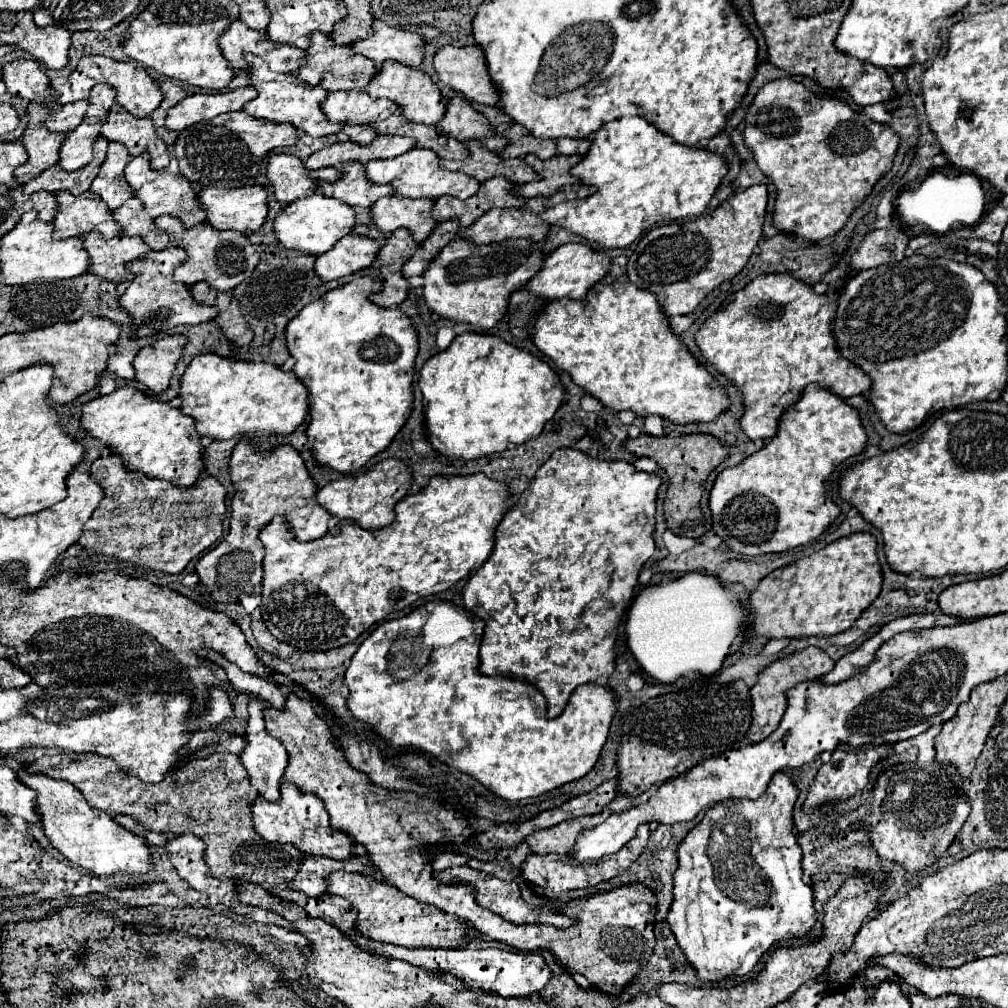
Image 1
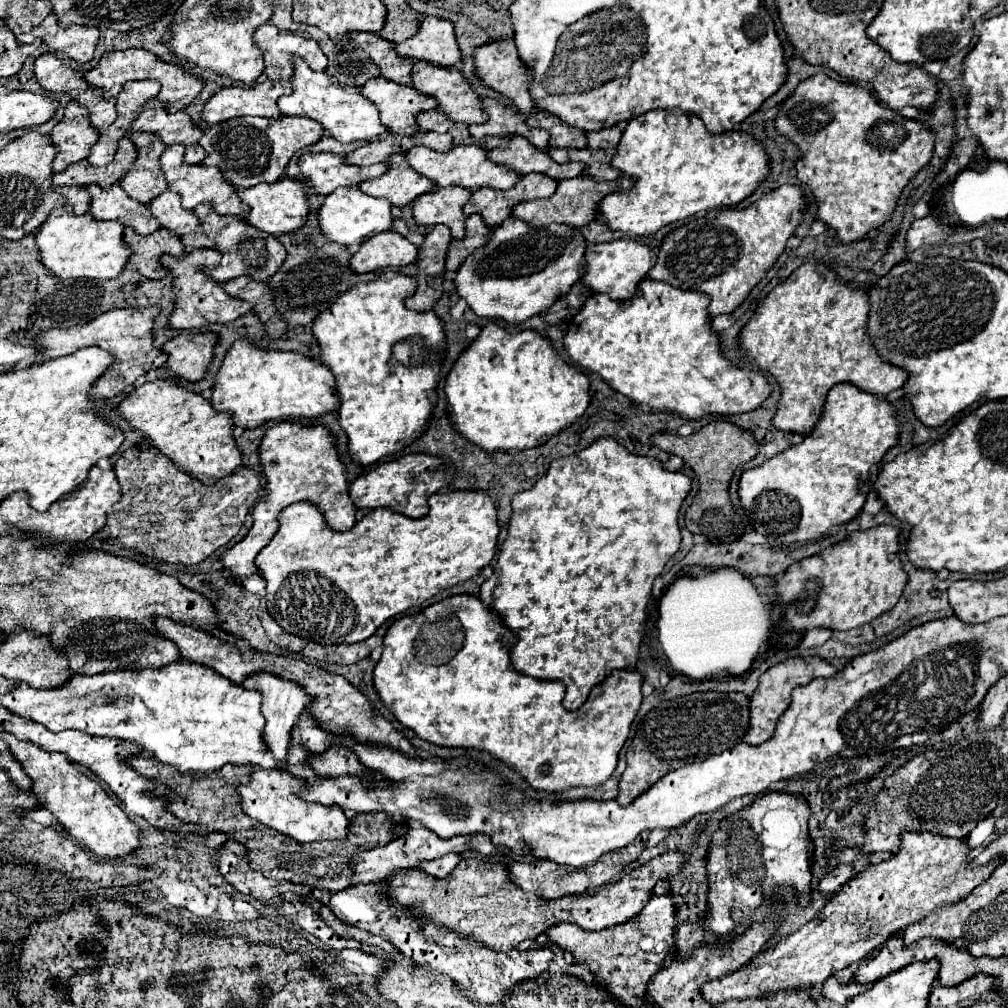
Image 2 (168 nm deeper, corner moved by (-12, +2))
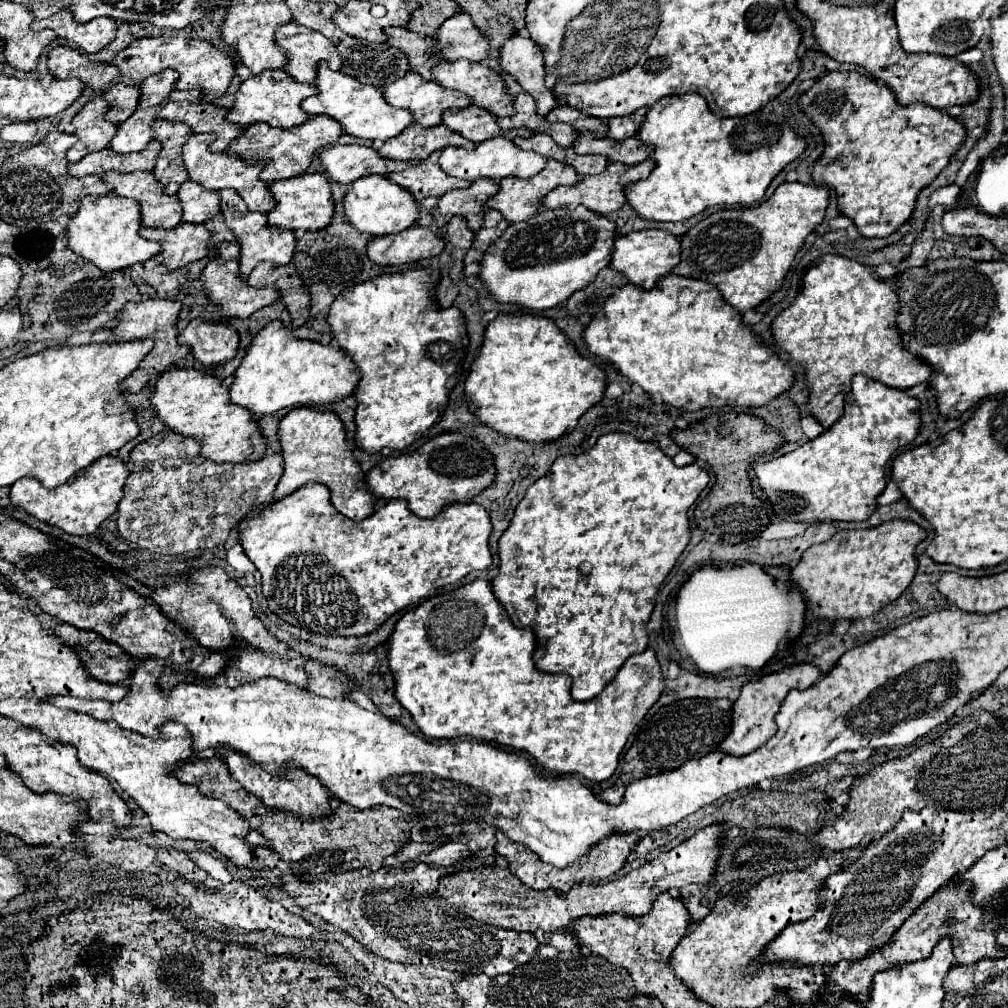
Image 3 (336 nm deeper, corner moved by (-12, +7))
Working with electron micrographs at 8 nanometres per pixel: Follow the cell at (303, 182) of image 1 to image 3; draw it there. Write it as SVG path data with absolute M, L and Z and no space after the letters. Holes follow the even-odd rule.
M334 146L326 148L322 152L322 164L326 172L340 184L350 184L362 176L370 174L390 174L390 172L400 172L412 164L420 164L418 160L414 162L398 162L390 158L382 158L378 150L370 146Z

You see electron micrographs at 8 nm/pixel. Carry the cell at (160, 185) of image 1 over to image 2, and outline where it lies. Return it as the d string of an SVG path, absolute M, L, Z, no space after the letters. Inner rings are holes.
M170 145L164 149L164 153L160 155L160 169L166 177L168 189L174 189L180 199L182 199L182 207L184 209L194 209L196 205L204 203L204 201L212 201L212 209L216 215L244 215L248 213L248 207L244 211L244 203L236 197L236 187L228 185L220 173L220 169L216 167L202 167L202 165L186 165L182 161L184 157L184 145Z

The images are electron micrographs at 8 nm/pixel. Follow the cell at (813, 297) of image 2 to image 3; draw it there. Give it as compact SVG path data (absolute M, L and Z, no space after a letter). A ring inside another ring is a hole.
M826 254L818 266L812 266L806 272L806 284L802 284L800 294L796 296L794 304L786 308L776 320L772 322L772 332L776 342L790 354L792 360L800 362L808 372L810 382L810 404L808 410L812 416L818 418L818 422L828 428L832 426L844 412L844 402L830 402L834 396L848 394L850 382L854 374L866 374L886 386L894 386L900 390L908 390L916 384L928 382L932 376L932 366L928 366L924 360L910 356L910 352L902 346L900 330L898 330L898 288L880 276L870 266L864 266L856 260Z

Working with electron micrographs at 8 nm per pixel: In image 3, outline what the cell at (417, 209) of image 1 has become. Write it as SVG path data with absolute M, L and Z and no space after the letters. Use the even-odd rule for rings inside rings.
M490 178L476 180L466 190L452 190L438 198L438 212L444 216L466 216L468 228L474 232L484 224L484 204L490 196L500 190L500 184L492 182Z

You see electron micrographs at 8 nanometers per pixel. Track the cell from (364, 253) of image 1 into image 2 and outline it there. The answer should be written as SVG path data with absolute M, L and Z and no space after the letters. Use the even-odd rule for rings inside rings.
M384 231L360 245L360 249L350 257L350 269L354 273L368 273L382 267L404 267L410 265L416 255L416 245L396 231Z

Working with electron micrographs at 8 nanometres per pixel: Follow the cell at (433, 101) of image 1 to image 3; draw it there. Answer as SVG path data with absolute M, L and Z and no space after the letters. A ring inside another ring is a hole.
M456 60L456 62L440 62L436 68L432 68L432 74L434 74L434 80L438 84L442 84L444 88L450 88L450 90L458 90L458 92L464 92L472 98L472 102L480 108L488 108L494 116L514 116L516 110L514 110L514 100L512 96L508 94L508 86L504 82L504 78L494 72L492 68L480 64L480 62L470 62L470 60Z

